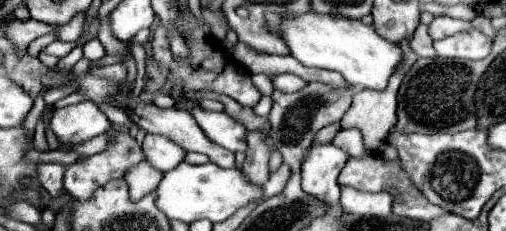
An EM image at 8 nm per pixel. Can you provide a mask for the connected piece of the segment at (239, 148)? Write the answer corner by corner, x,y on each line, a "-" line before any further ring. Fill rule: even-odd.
199,106
191,110
203,132
215,140
219,146
231,150
231,152
245,152
247,142
245,142
245,126
241,126
237,120
227,116
225,112
205,112

